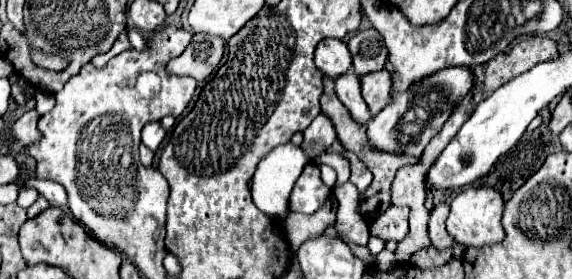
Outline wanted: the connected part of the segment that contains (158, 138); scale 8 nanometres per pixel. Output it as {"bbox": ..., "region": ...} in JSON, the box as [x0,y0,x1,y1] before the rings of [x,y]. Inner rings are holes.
{"bbox":[142,122,166,152],"region":[[[150,122],[142,130],[142,144],[146,144],[154,152],[160,148],[160,144],[164,142],[164,138],[166,138],[166,130],[162,128],[160,122]]]}

